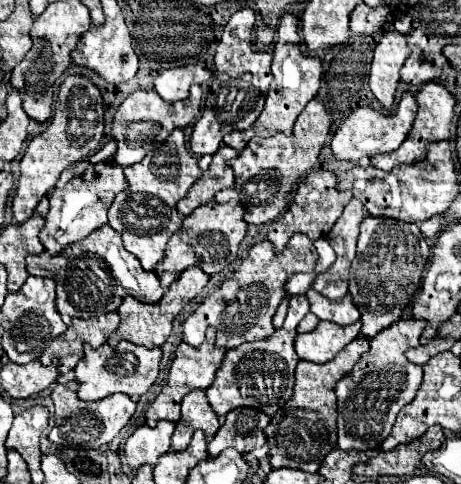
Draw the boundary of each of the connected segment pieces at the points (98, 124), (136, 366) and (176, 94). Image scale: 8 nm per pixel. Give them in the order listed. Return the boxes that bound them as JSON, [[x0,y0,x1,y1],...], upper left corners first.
[[12,76,104,222],[74,340,162,400],[154,64,212,102]]

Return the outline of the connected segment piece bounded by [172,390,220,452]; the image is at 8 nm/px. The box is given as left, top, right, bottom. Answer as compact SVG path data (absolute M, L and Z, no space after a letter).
M192 390L182 400L182 418L176 424L176 432L172 436L172 450L186 450L194 430L204 430L206 436L214 436L220 428L220 418L212 414L212 406L208 406L204 398L204 390Z

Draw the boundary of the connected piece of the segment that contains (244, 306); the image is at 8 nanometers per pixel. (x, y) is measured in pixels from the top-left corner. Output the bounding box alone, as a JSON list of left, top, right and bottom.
[184,234,318,348]

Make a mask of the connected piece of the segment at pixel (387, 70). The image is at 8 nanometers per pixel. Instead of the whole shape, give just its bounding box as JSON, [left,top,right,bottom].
[370,30,410,110]

